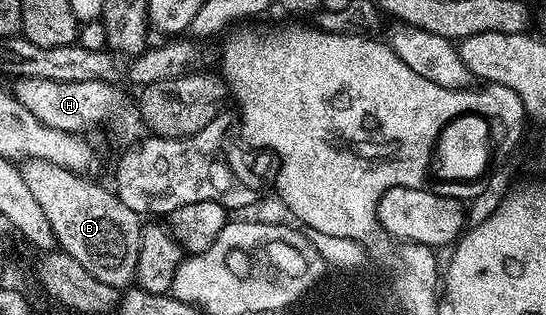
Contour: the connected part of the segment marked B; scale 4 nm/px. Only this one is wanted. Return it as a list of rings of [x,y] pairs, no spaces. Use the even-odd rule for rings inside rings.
[[[23,161],[20,165],[24,182],[28,183],[36,201],[40,203],[52,225],[52,231],[57,237],[57,244],[61,252],[72,255],[72,259],[84,267],[84,271],[96,275],[100,283],[108,283],[108,287],[122,291],[135,280],[140,259],[140,243],[142,242],[142,226],[140,214],[132,211],[132,207],[124,207],[120,203],[117,192],[105,189],[97,185],[87,176],[71,172],[70,169],[56,167],[54,163],[47,161]]]

